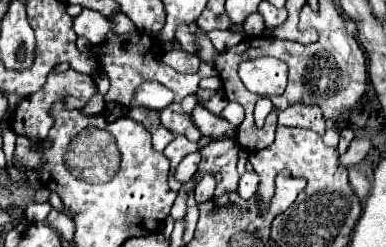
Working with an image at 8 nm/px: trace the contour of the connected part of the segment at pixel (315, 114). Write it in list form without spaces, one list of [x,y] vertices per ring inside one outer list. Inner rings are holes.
[[[293,104],[287,110],[279,112],[279,124],[309,128],[321,136],[325,134],[325,118],[323,118],[321,108],[309,106],[309,104]]]

